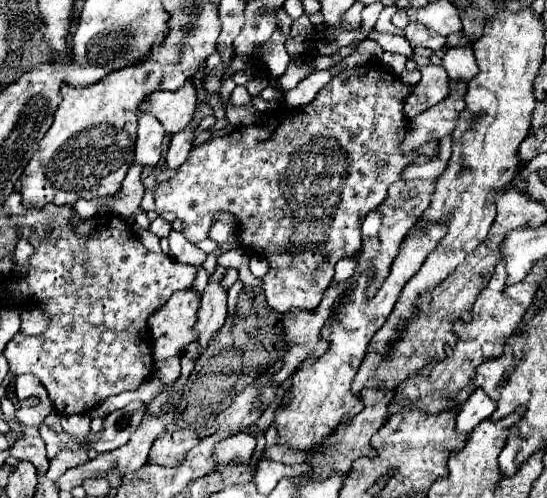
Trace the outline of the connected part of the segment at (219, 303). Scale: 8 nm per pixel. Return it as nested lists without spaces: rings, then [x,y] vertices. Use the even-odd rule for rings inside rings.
[[[218,266],[216,272],[210,276],[208,280],[208,286],[202,294],[202,300],[200,300],[200,310],[198,310],[198,320],[194,324],[194,330],[198,334],[196,338],[196,344],[200,346],[200,352],[192,358],[192,362],[200,360],[200,356],[206,352],[208,348],[208,342],[212,340],[212,336],[224,326],[226,322],[226,290],[222,286],[218,286],[218,280],[224,276],[226,268]]]

